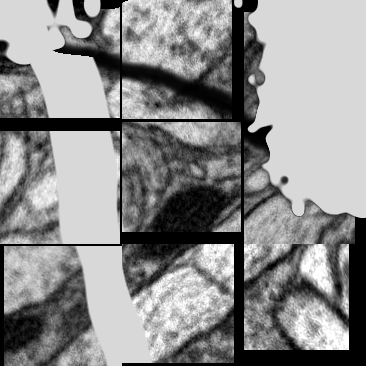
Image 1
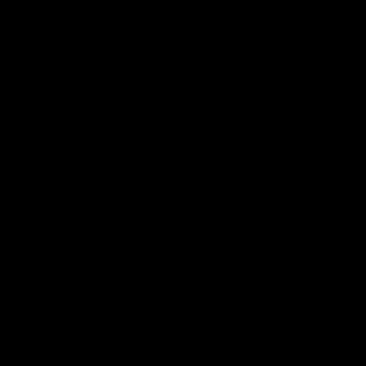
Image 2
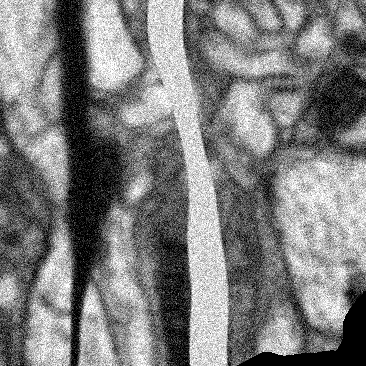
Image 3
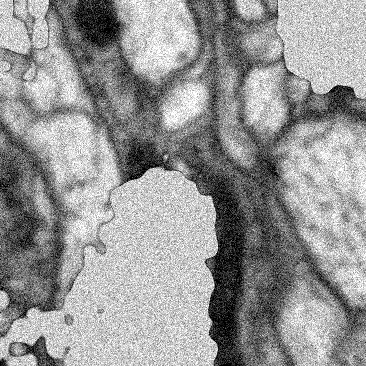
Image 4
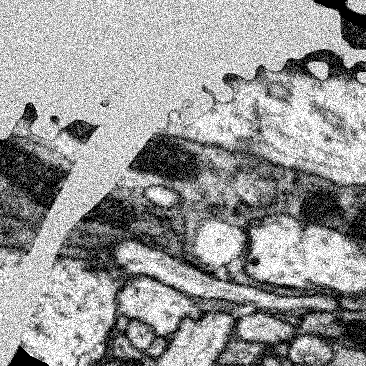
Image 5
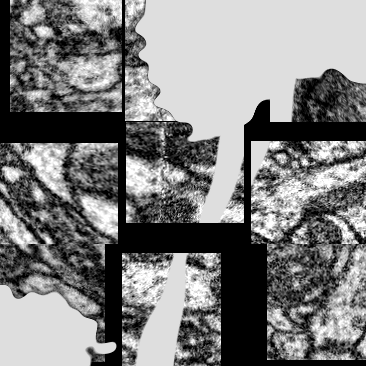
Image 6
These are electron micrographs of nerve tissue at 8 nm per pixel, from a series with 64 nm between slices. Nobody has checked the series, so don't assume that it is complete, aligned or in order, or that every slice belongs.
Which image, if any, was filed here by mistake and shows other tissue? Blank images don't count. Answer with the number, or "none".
6

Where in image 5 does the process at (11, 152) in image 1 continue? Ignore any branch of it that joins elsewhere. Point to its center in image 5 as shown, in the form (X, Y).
(196, 340)

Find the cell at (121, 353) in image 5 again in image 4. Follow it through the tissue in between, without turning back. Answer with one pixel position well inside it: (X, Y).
(321, 100)

